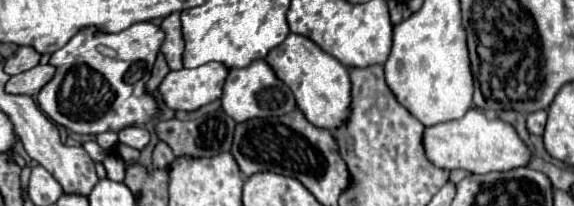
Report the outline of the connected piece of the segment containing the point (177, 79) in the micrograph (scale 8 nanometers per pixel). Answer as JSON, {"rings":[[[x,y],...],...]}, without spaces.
{"rings":[[[209,62],[193,70],[183,68],[179,72],[169,72],[163,78],[159,92],[169,108],[191,112],[223,96],[227,74],[229,68],[221,62]]]}

